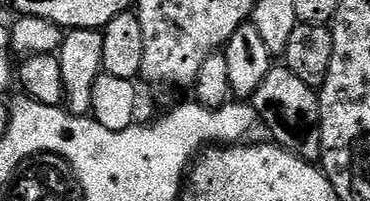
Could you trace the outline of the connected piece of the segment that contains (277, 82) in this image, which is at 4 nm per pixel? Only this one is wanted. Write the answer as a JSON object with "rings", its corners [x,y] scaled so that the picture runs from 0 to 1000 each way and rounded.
{"rings":[[[735,333],[727,373],[695,433],[684,488],[689,552],[703,607],[722,617],[732,657],[730,697],[762,741],[781,746],[819,801],[859,806],[868,781],[862,736],[862,473],[838,443],[792,353],[773,333]]]}

